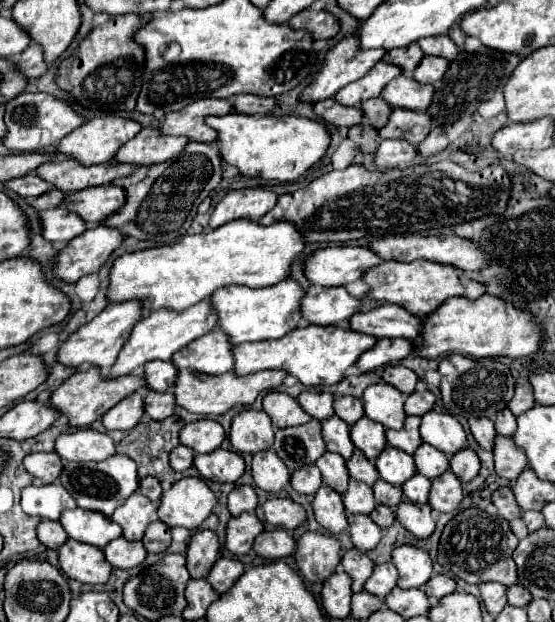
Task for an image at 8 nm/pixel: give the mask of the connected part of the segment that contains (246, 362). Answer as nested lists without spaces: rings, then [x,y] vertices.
[[[297,326],[287,336],[277,340],[261,340],[257,344],[239,344],[233,348],[233,370],[237,376],[247,376],[259,370],[283,370],[293,374],[305,386],[331,386],[343,380],[343,372],[357,362],[361,352],[371,348],[377,340],[345,326]]]

